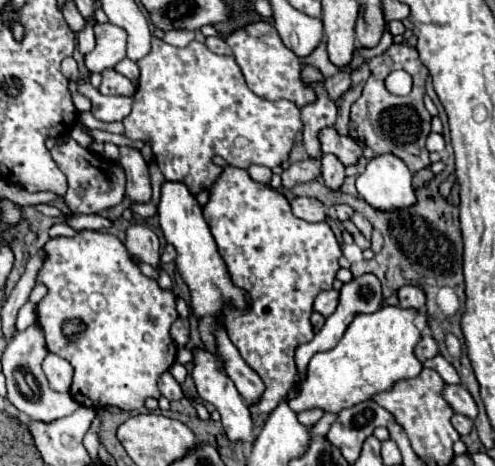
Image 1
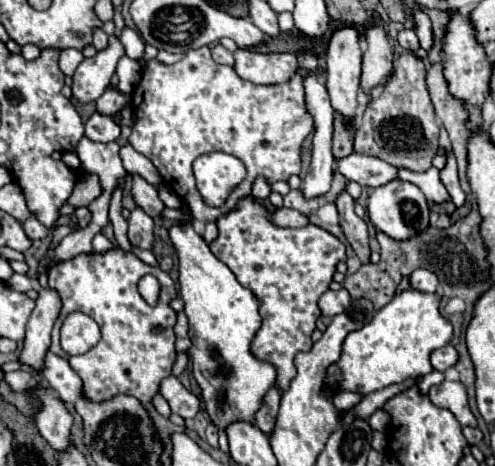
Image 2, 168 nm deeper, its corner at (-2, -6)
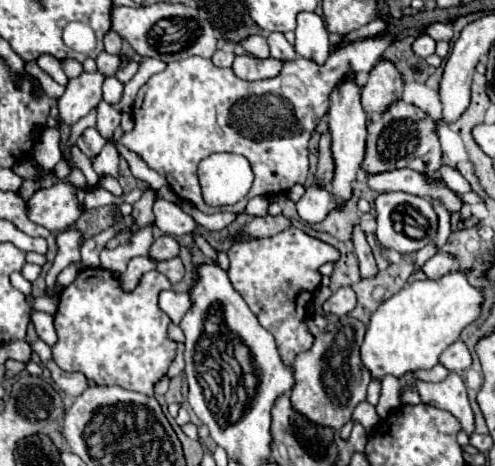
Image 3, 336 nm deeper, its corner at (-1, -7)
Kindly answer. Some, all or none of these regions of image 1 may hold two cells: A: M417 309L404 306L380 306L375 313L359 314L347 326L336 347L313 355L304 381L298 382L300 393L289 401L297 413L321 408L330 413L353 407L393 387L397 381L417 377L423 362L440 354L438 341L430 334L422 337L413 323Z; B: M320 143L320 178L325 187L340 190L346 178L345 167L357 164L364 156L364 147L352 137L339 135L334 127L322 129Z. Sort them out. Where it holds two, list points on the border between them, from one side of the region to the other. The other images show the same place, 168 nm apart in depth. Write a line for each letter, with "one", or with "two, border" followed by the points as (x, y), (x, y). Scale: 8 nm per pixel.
A: two, border (422, 337), (416, 343), (413, 350), (422, 362)
B: two, border (322, 154), (329, 153), (335, 156), (345, 166)

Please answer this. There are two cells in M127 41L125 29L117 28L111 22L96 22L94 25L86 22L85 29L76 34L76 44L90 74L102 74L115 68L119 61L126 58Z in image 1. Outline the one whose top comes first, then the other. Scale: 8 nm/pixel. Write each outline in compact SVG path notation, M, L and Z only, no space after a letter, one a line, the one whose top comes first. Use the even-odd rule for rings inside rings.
M86 22L85 29L76 34L76 44L78 45L78 49L81 51L80 53L82 53L83 56L90 53L90 50L93 50L96 45L93 27L94 25Z
M96 22L93 29L96 45L90 53L84 55L83 63L90 74L102 74L126 58L128 36L125 29L117 28L111 22Z

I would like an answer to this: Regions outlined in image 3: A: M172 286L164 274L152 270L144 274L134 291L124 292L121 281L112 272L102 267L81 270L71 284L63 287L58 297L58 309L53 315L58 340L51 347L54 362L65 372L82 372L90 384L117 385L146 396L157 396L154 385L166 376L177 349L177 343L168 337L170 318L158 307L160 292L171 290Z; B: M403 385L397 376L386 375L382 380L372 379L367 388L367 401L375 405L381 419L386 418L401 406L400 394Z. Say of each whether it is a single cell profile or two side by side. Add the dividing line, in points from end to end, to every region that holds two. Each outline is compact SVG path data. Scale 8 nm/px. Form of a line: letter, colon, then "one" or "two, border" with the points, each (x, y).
A: one
B: two, border (381, 380), (380, 393), (377, 405)

